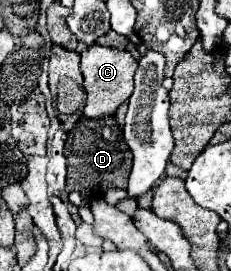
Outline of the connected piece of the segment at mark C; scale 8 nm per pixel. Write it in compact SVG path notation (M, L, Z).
M90 45L86 51L80 53L82 57L82 75L84 75L84 89L86 89L86 107L84 117L86 119L104 119L112 117L116 109L128 101L134 89L134 73L136 73L136 59L128 51L120 51L114 47L104 45Z

